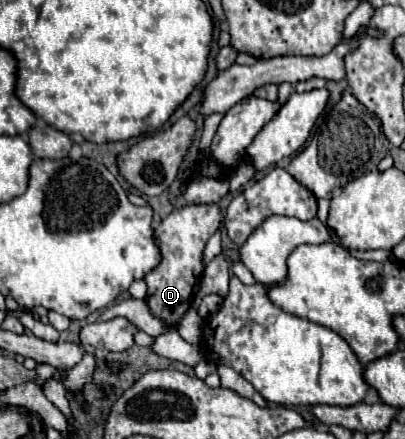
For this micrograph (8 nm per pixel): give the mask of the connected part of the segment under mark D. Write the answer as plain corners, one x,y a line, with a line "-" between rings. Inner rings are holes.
190,204
184,208
176,208
162,224
156,228
156,240
162,250
162,262
146,274
148,284
148,304
150,310
160,316
168,326
178,326
184,312
192,306
192,300
198,292
204,264
202,264
202,250
208,238
220,228
224,222
224,212
220,204

